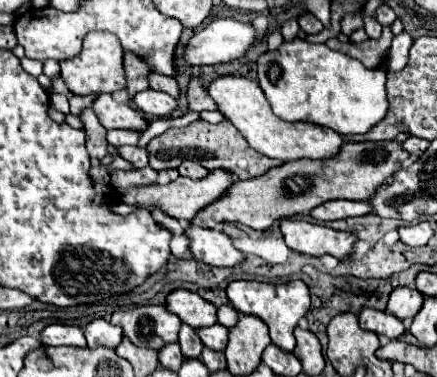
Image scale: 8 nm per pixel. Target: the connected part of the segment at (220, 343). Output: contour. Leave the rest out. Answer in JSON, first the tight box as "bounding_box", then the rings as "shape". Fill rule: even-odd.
{"bounding_box":[197,324,229,350],"shape":[[[215,324],[215,326],[207,326],[207,328],[201,328],[197,330],[201,342],[211,348],[211,350],[225,350],[227,346],[227,334],[229,334],[229,328],[221,326],[221,324]]]}

